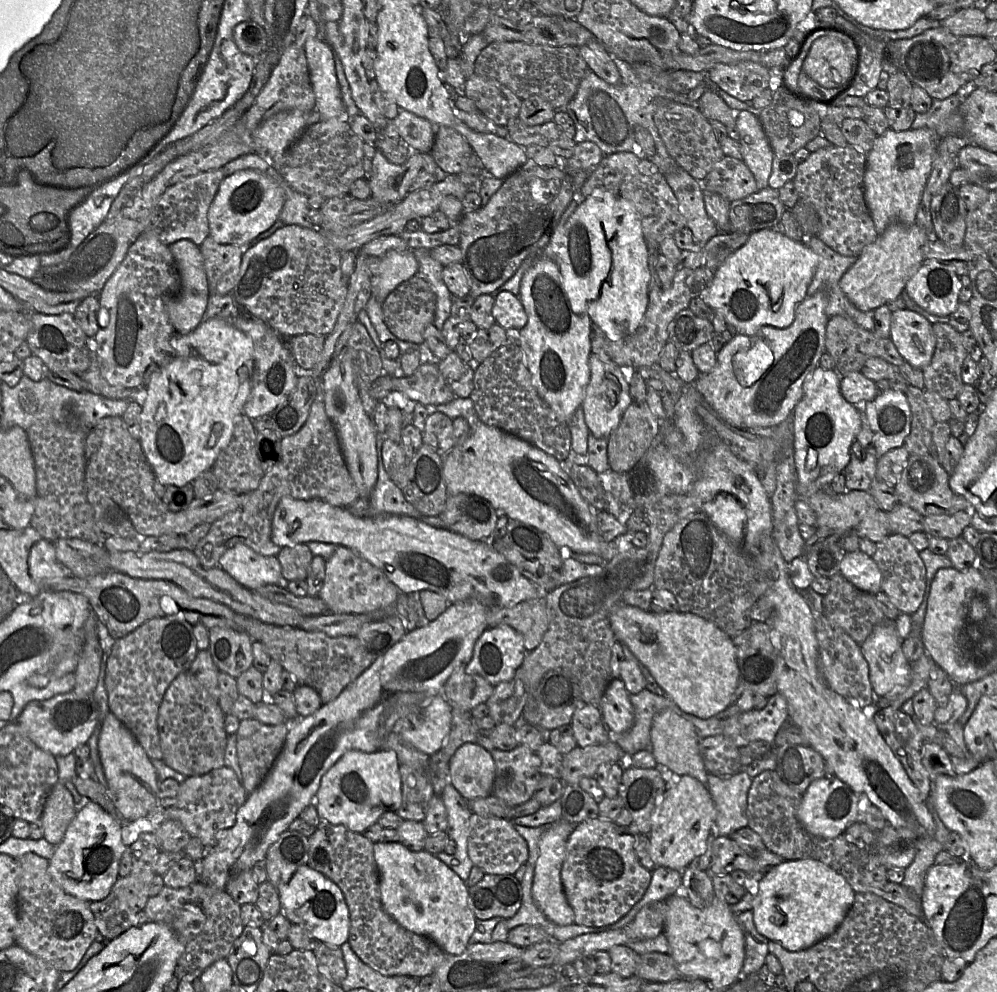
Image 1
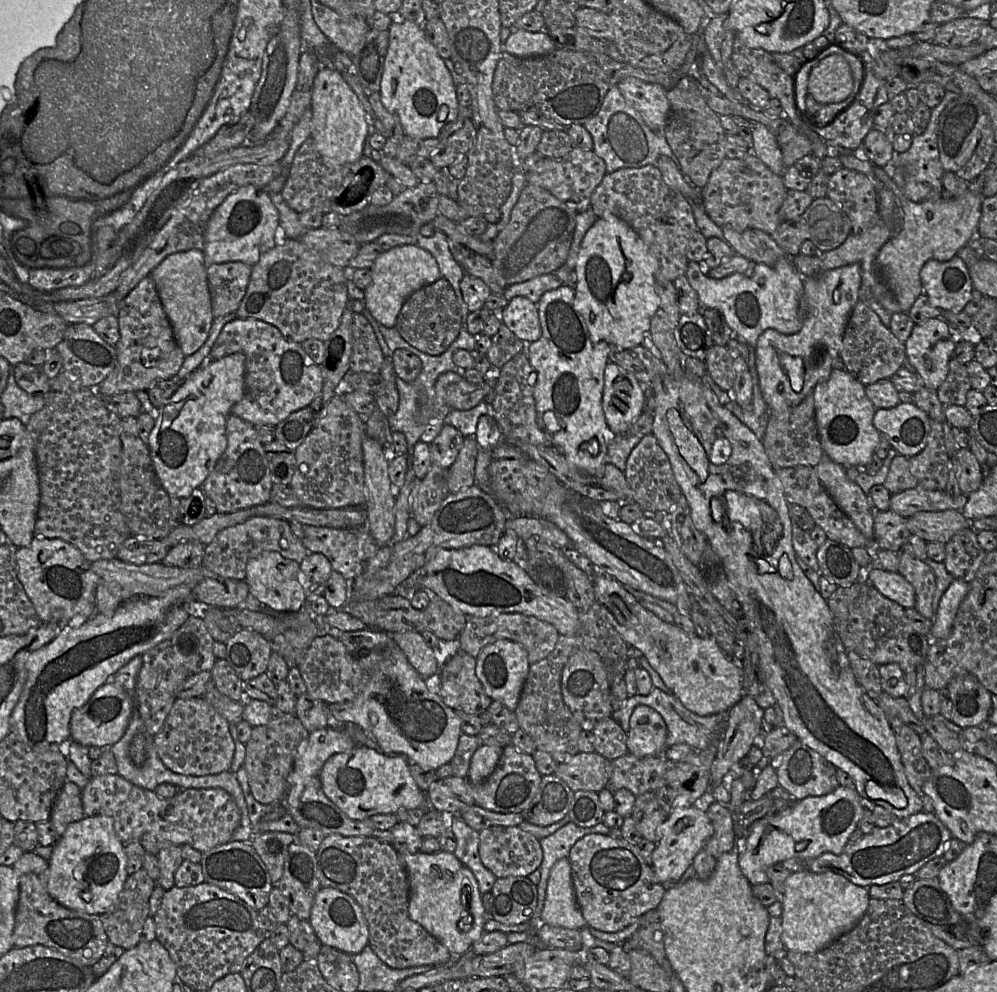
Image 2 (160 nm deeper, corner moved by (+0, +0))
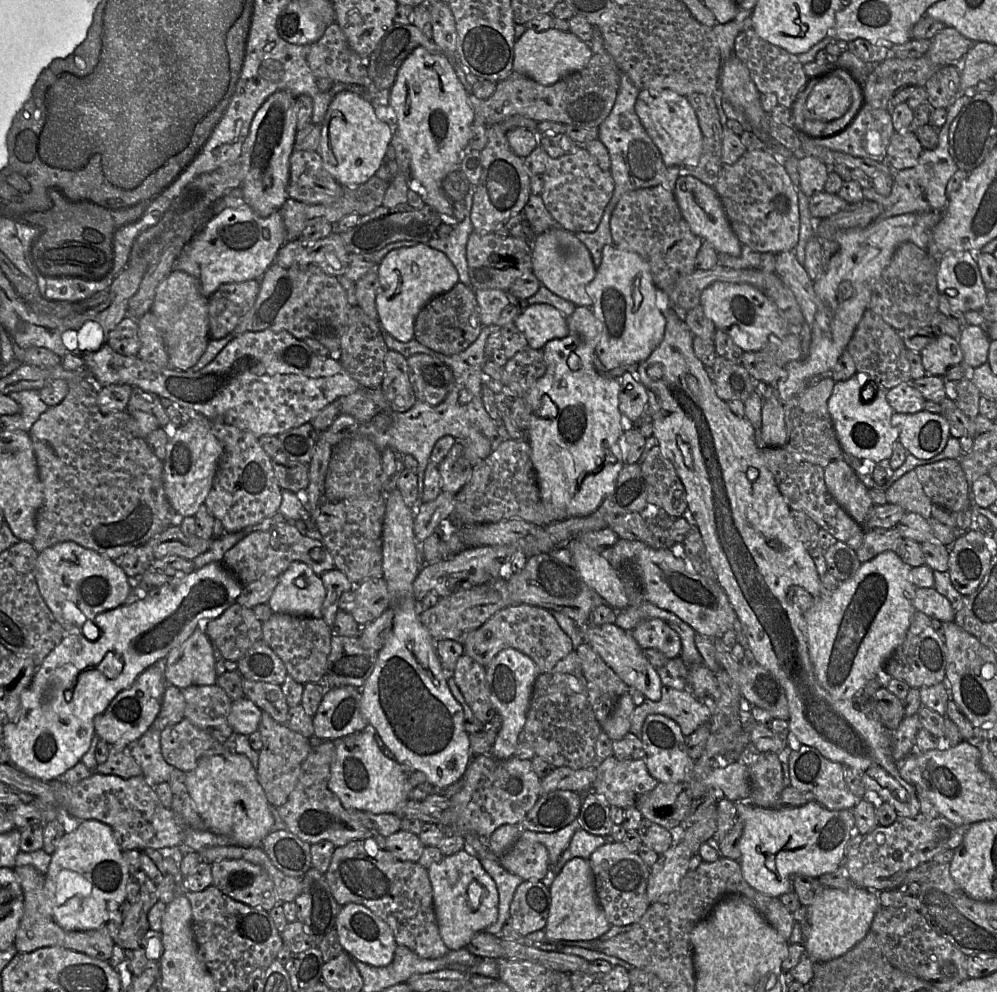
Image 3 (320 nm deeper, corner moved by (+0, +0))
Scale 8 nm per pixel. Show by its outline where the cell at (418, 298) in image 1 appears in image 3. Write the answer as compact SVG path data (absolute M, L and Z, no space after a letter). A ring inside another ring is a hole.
M459 281L451 290L431 298L420 310L414 322L414 339L436 352L453 355L468 348L482 328L475 290Z

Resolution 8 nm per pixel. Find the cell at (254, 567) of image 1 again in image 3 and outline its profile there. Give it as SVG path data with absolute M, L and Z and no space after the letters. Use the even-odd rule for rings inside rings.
M292 562L278 577L268 605L274 613L322 618L325 596L320 575L302 562Z

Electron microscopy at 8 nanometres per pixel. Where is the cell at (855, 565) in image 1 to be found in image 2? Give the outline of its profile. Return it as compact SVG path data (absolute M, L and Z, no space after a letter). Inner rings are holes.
M871 567L866 570L864 576L866 581L886 598L898 603L905 609L915 608L915 590L898 572Z

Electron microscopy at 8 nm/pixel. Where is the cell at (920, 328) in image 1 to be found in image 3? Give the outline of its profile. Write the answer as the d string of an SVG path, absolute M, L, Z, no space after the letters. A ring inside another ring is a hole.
M949 335L938 336L920 354L927 375L942 377L950 367L963 362L959 339Z

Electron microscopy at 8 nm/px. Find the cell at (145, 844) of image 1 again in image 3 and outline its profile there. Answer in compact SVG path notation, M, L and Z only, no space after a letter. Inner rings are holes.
M144 871L130 874L126 897L105 925L114 943L135 950L150 929L148 914L158 900L157 885Z

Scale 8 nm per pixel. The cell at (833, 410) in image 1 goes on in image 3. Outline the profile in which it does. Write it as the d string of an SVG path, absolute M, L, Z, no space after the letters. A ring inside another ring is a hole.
M861 372L847 380L835 382L828 400L828 411L843 452L861 459L873 459L874 462L890 459L893 445L899 440L900 429L891 421L895 411L887 400L888 390L877 388L870 378Z

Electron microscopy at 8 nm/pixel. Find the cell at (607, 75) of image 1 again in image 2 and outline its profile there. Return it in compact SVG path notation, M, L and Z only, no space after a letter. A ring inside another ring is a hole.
M634 77L621 80L617 87L645 124L653 131L663 134L670 115L668 90L661 85L646 83Z

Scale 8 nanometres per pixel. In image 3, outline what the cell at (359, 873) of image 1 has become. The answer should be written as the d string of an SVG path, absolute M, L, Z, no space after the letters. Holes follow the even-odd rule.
M351 841L333 852L324 876L335 901L340 906L349 903L365 906L389 925L398 946L409 948L419 957L445 956L449 949L439 933L427 869L417 862L398 860L387 850L368 853L363 844L364 841Z

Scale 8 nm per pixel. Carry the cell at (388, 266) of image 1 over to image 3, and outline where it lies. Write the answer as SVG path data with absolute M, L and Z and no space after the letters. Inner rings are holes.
M423 243L390 251L379 264L377 273L376 308L379 319L387 333L401 342L414 339L414 322L424 305L459 282L458 272L447 255Z

